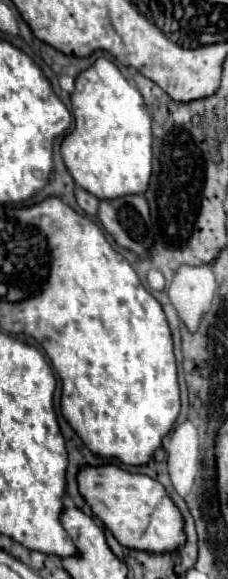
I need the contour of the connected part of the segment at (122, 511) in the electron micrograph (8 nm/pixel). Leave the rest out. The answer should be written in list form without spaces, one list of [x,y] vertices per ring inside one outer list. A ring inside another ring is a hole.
[[[85,464],[77,472],[77,486],[93,514],[111,530],[121,546],[147,552],[171,552],[185,542],[181,512],[157,480],[145,474],[133,474],[117,464]]]

